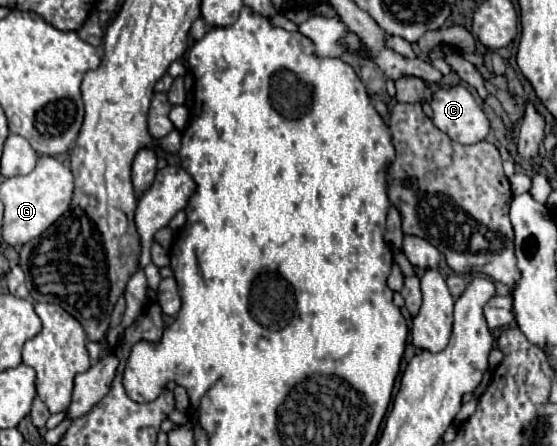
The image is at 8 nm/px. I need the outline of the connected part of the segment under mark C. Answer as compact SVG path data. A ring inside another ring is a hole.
M439 88L429 104L433 108L433 124L451 140L477 144L489 134L489 120L467 88Z

